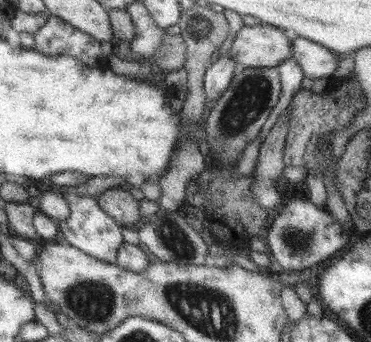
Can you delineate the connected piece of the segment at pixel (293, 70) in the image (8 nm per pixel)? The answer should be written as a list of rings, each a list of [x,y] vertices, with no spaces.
[[[292,58],[285,59],[276,66],[276,69],[280,78],[279,100],[259,131],[260,142],[269,134],[279,115],[283,114],[283,111],[291,103],[293,95],[301,88],[301,80],[304,77],[301,68]]]

